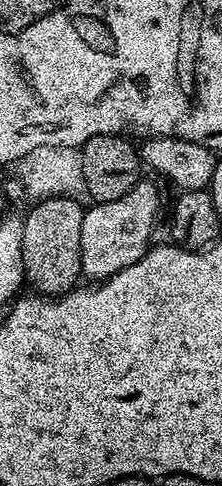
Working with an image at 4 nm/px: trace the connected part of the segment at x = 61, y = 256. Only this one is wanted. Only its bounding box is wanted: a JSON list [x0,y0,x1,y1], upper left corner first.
[22,196,83,296]

